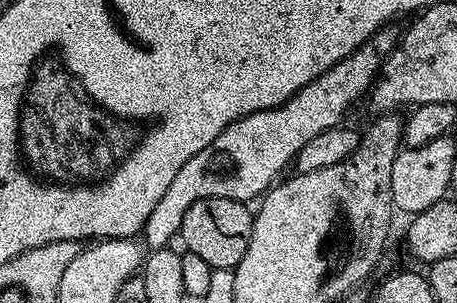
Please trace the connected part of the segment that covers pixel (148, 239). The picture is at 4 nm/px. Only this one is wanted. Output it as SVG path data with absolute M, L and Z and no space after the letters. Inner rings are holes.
M386 26L376 32L370 43L356 48L350 56L331 66L331 70L300 88L286 104L231 122L231 126L227 126L223 134L219 134L219 138L211 142L211 146L188 160L183 170L175 174L175 182L167 186L167 194L159 198L155 210L151 210L147 218L143 229L146 249L166 247L172 241L169 239L172 236L174 239L180 233L183 214L187 214L191 205L203 198L218 196L253 202L253 199L256 201L264 197L282 175L280 172L296 161L297 152L303 150L303 146L307 146L311 138L323 134L323 130L338 127L342 123L341 115L352 104L357 104L360 100L362 103L363 97L372 89L377 73L381 71L382 54L392 52L399 39L398 33L393 33L393 30ZM376 47L381 51L380 54Z

